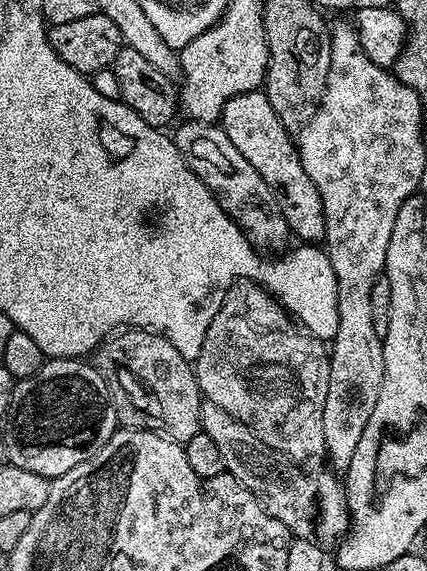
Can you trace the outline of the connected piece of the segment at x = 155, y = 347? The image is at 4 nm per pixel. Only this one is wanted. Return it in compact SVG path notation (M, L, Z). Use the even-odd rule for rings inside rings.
M121 330L97 345L91 356L92 363L104 378L117 411L118 425L126 428L145 428L148 432L160 432L184 446L201 431L201 406L203 397L197 385L194 365L171 346L171 342L152 330Z

